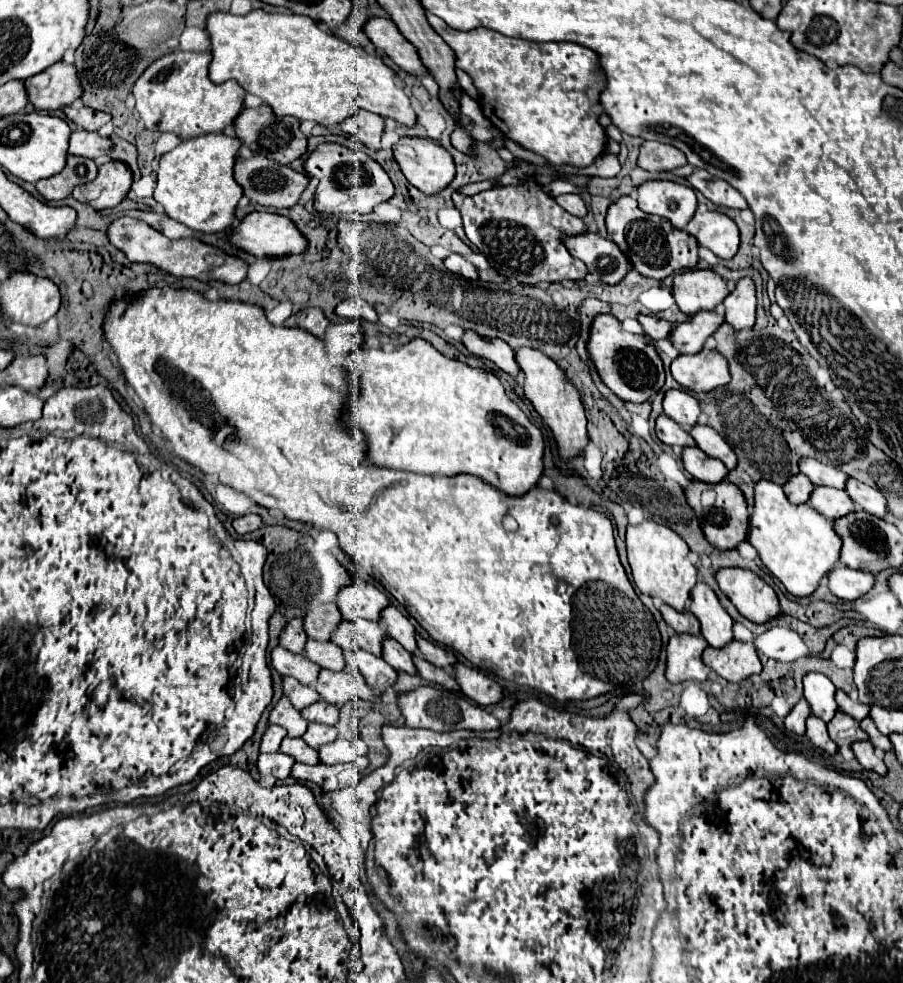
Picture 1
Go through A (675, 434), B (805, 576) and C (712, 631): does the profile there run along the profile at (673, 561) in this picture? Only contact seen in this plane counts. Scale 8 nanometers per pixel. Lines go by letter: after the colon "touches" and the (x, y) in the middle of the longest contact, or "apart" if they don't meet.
A: apart
B: apart
C: touches (690, 594)

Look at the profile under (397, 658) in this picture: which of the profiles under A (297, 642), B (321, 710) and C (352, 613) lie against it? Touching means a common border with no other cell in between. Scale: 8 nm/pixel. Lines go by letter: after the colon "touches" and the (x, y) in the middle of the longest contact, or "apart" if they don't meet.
A: apart
B: apart
C: apart

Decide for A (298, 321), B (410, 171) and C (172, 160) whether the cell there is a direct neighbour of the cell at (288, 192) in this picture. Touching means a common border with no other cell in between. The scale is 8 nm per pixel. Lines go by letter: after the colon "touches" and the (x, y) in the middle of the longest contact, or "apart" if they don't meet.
A: apart
B: apart
C: touches (236, 178)

